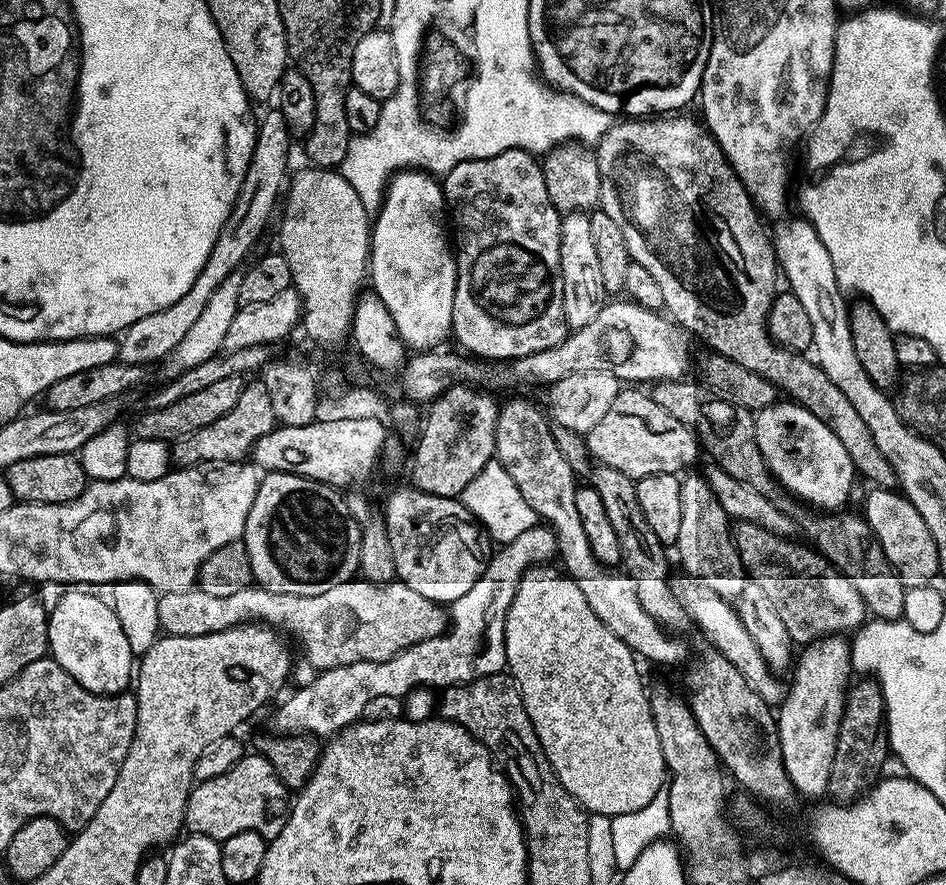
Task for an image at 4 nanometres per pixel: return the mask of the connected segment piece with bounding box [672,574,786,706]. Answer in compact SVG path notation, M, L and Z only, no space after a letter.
M680 574L672 580L672 589L676 597L682 602L689 621L700 627L705 638L709 640L711 647L720 652L724 658L736 670L750 682L757 694L770 706L779 705L786 695L785 681L780 681L777 673L768 665L766 658L762 658L762 650L754 642L754 638L747 632L746 626L742 626L742 618L738 618L735 607L725 597L710 587L703 579Z

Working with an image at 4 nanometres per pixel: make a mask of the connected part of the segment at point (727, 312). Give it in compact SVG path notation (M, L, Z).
M688 114L624 118L610 125L594 148L600 175L599 207L622 230L631 259L646 266L658 281L667 315L685 333L701 336L715 355L730 358L738 366L754 370L754 374L762 374L783 395L784 392L788 395L785 397L810 410L814 418L834 430L834 438L842 442L846 454L850 454L850 462L861 477L869 480L869 485L895 489L898 481L894 466L886 462L886 454L878 450L874 434L870 434L846 394L807 355L784 348L769 336L768 311L778 293L778 261L769 229L768 232L764 229L761 213L711 132L699 119L691 120L684 115Z

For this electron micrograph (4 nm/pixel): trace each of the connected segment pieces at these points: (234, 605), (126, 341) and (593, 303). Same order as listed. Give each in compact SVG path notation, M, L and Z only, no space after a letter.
M353 578L338 582L338 586L331 590L313 596L278 594L259 586L249 586L237 590L235 594L226 594L226 598L217 598L215 594L206 594L199 586L193 586L181 592L161 592L159 598L158 622L161 633L170 636L201 636L230 630L239 624L263 622L289 637L296 636L309 666L316 668L312 670L354 666L354 662L386 662L394 658L394 654L418 642L441 636L443 632L447 632L450 623L449 613L441 605L435 604L430 598L422 598L418 590L410 590L410 586L406 586L398 578L384 584Z
M272 106L264 117L259 117L254 150L246 174L242 178L238 198L230 210L228 221L218 234L218 242L214 242L214 250L210 250L210 258L206 258L206 266L202 266L198 278L194 278L194 286L190 286L190 290L186 290L186 294L182 294L182 298L174 302L174 306L158 310L154 314L146 314L146 318L138 318L138 322L124 329L118 340L119 363L151 366L155 360L163 361L175 350L178 342L186 338L187 332L194 327L194 322L198 322L202 310L206 310L206 302L210 302L210 294L214 294L220 283L245 263L244 255L255 246L256 239L263 234L272 211L275 208L277 211L278 201L285 191L286 177L289 175L288 143L293 143L293 140L294 137L288 133L286 118L282 118L279 107Z
M569 212L560 221L560 265L562 266L562 310L569 329L588 326L606 303L602 284L601 263L598 262L597 247L593 231L590 230L590 215Z

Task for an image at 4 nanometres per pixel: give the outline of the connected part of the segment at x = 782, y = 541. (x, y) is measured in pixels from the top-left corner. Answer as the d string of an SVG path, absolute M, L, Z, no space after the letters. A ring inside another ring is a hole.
M739 521L731 529L731 534L743 571L762 586L774 610L782 617L786 634L790 634L797 645L812 644L824 636L852 634L865 623L862 594L858 594L854 582L850 582L850 578L842 575L814 547L804 542L799 544L796 538L779 537L752 521Z

